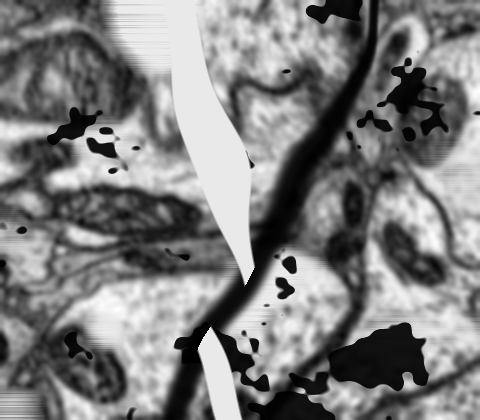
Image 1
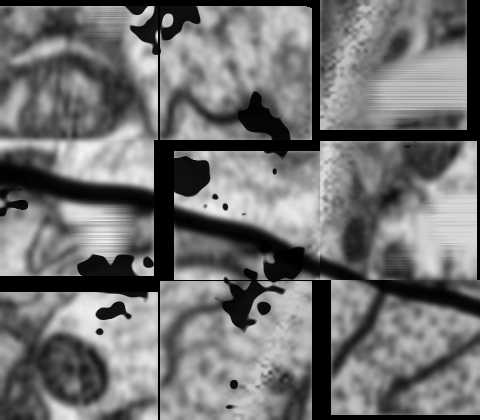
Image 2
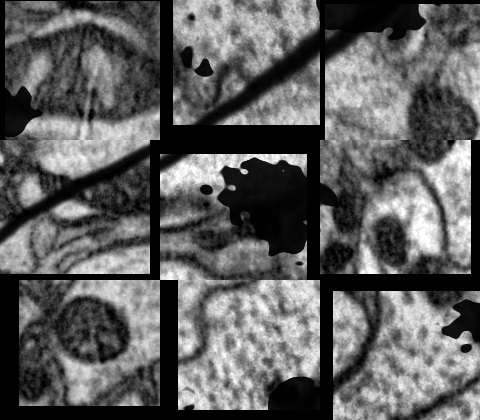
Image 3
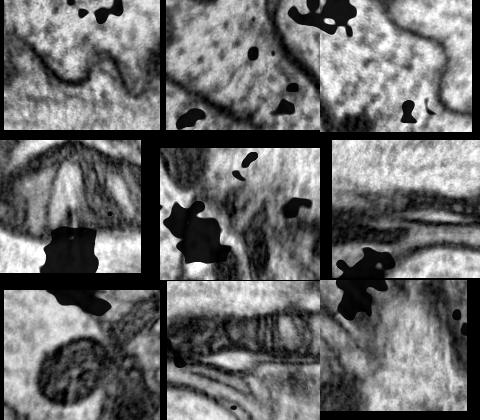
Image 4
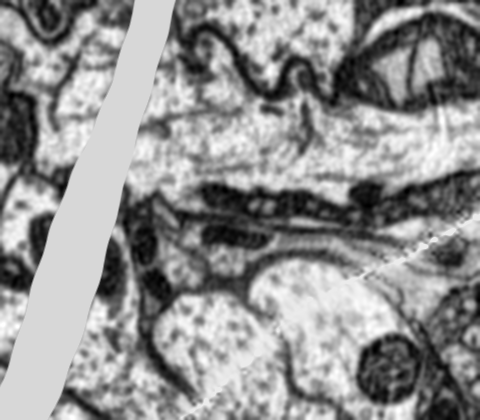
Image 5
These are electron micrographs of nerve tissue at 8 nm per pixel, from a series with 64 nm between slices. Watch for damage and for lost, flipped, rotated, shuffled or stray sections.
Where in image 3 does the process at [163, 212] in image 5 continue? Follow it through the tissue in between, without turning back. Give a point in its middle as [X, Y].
[327, 167]

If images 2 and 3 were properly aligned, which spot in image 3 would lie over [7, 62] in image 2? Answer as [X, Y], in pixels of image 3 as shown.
[29, 34]

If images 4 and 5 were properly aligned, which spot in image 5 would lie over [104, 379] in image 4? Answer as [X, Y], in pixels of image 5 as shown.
[422, 384]

